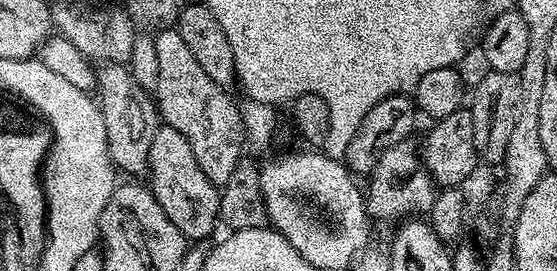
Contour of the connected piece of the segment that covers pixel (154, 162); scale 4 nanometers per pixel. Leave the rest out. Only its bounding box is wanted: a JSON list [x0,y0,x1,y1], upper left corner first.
[147,124,220,244]

